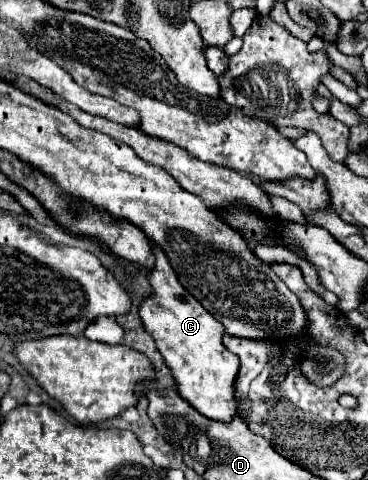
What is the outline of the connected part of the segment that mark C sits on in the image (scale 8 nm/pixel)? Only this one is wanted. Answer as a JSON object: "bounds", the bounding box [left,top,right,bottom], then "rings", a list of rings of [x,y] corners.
{"bounds":[139,246,239,422],"rings":[[[155,246],[155,268],[149,270],[149,282],[153,294],[143,300],[139,314],[145,330],[153,336],[157,350],[165,358],[173,378],[177,380],[179,396],[185,398],[197,412],[209,416],[217,422],[229,422],[239,418],[237,398],[235,398],[235,380],[239,372],[239,358],[229,352],[223,344],[225,330],[213,316],[195,300],[177,280],[175,270],[171,268],[165,252]]]}

